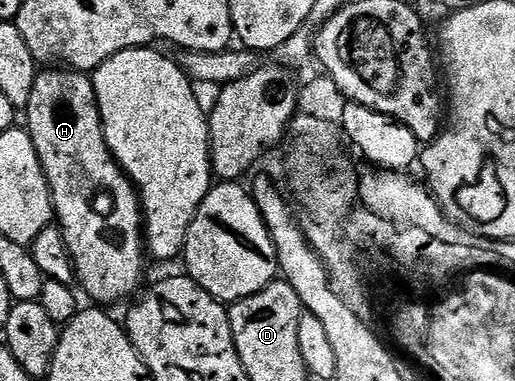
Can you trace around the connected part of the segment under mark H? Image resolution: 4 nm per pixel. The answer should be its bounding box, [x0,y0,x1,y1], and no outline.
[26,67,146,307]

